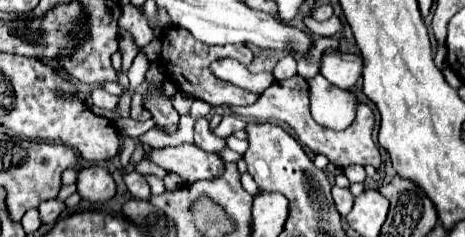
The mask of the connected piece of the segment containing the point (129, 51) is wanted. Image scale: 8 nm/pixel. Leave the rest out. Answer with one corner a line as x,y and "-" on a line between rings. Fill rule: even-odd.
118,29
118,39
120,39
120,47
118,51
122,53
122,75
130,69
134,57
138,55
136,43
132,43
132,35
128,35
124,29

